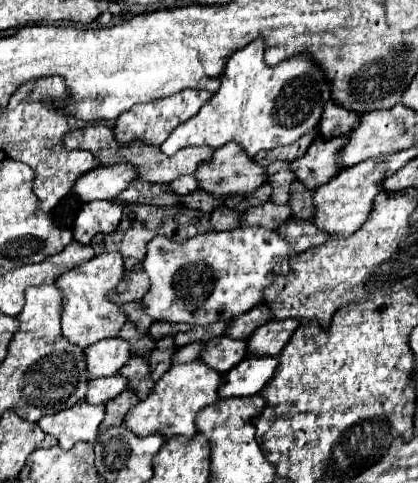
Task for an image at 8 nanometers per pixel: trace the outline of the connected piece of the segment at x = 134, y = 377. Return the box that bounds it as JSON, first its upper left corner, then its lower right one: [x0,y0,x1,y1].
[119,357,153,399]

